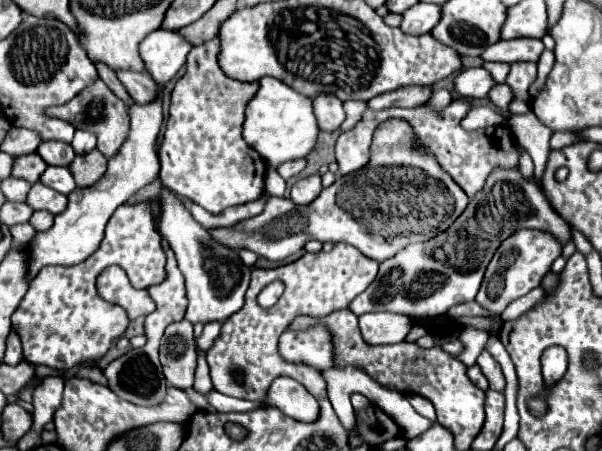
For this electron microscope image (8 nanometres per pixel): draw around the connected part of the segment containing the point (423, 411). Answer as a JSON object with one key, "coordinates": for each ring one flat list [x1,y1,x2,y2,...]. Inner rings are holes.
{"coordinates":[[409,394,407,400,411,402,411,406,413,406,421,416,425,416,425,418,429,418,429,420,435,420,435,408,433,408,433,404,431,404,427,398]]}

